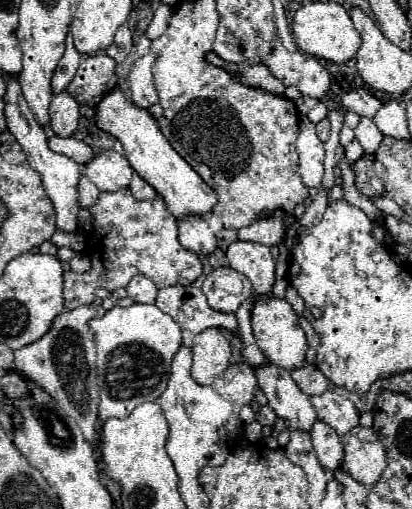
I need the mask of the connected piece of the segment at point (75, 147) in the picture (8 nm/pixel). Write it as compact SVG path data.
M49 137L49 149L55 153L61 153L65 157L71 157L77 163L87 163L93 157L93 149L89 145L85 145L83 141L77 141L73 137Z

